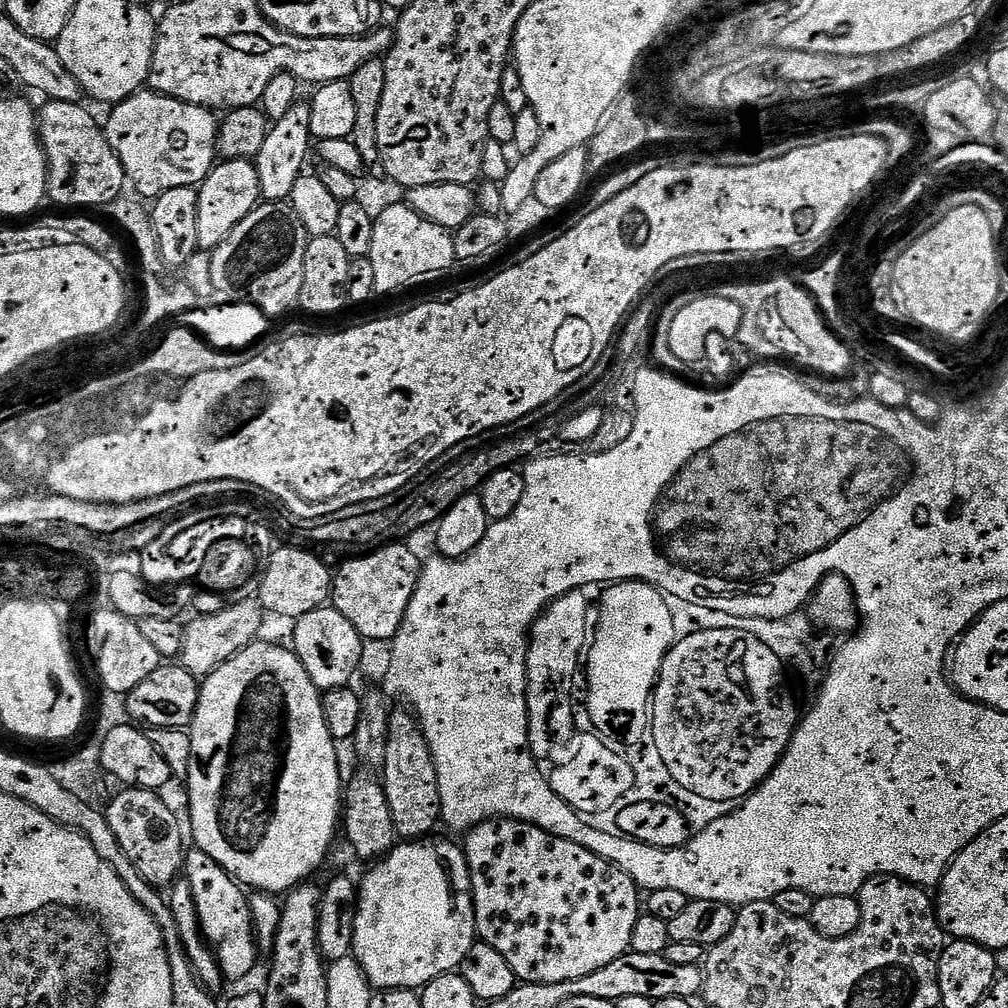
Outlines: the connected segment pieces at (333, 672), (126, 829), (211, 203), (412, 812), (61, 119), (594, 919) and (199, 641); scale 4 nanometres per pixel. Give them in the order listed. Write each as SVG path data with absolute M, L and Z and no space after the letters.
M333 606L314 609L312 613L296 620L295 627L292 648L306 674L310 674L314 686L321 690L349 687L366 647L358 630Z
M125 787L109 802L106 815L122 854L134 862L138 874L154 887L164 890L174 885L181 875L186 851L186 836L178 818L168 809L163 795L151 788Z
M244 159L217 163L197 191L198 247L201 251L211 252L218 247L234 226L256 208L261 199L256 165Z
M393 709L389 713L386 760L382 769L382 783L384 793L387 796L387 804L390 806L391 816L394 818L394 826L397 835L404 840L417 840L427 837L435 824L440 820L439 790L437 788L437 776L435 765L432 762L431 752L426 738L418 725L417 719L405 709Z
M47 101L37 113L37 135L48 162L47 199L60 206L100 206L120 198L122 184L127 181L126 172L116 153L106 140L101 125L81 103Z
M490 819L478 824L467 833L468 841L463 841L464 856L468 859L468 873L472 879L472 909L476 912L476 931L483 943L494 946L506 962L510 962L510 970L514 970L517 981L534 983L564 983L574 982L576 979L586 978L595 971L608 966L621 955L631 949L631 935L634 934L635 923L642 915L642 896L640 898L638 886L627 874L616 865L603 860L581 844L568 841L564 837L553 836L538 825L526 824L514 819Z
M258 599L229 602L224 610L214 614L193 615L193 620L183 625L184 637L178 657L179 667L194 677L209 676L218 666L222 666L234 654L246 646L257 643L265 610Z

